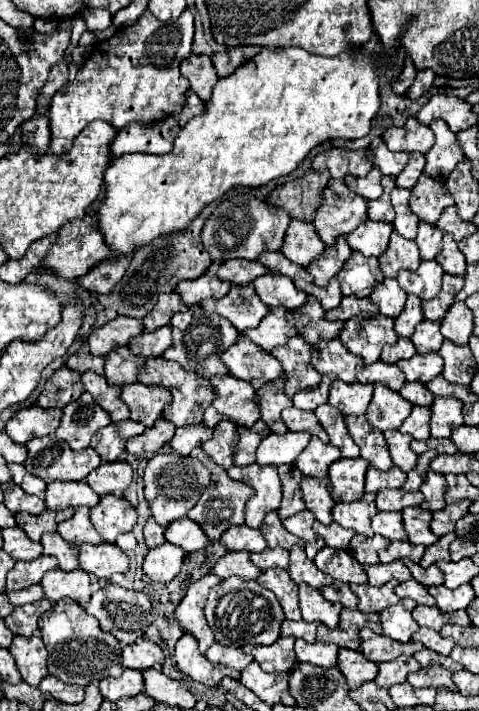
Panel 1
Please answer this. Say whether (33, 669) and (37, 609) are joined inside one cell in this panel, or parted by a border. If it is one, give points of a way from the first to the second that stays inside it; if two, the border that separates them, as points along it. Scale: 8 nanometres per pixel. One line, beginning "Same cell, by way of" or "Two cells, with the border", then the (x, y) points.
Two cells, with the border (15, 635), (31, 638), (40, 634)

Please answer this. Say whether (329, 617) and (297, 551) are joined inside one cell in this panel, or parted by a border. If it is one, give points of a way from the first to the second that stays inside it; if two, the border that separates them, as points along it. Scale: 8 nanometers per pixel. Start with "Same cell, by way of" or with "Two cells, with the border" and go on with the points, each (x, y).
Two cells, with the border (299, 585), (305, 584), (308, 586), (313, 586), (314, 588), (318, 588), (318, 590), (320, 590)

